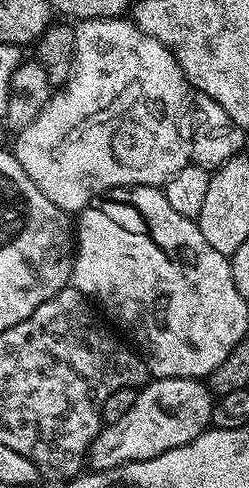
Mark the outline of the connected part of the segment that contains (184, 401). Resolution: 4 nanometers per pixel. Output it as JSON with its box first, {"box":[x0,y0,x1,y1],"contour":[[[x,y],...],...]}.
{"box":[85,378,215,471],"contour":[[[157,378],[148,381],[136,393],[133,408],[121,416],[121,420],[108,422],[99,431],[99,435],[91,442],[85,459],[86,465],[92,471],[112,470],[130,462],[144,462],[150,458],[161,456],[161,452],[169,452],[169,448],[181,448],[181,444],[189,444],[197,440],[204,430],[211,426],[211,413],[215,407],[215,398],[211,393],[210,385],[198,378]]]}

